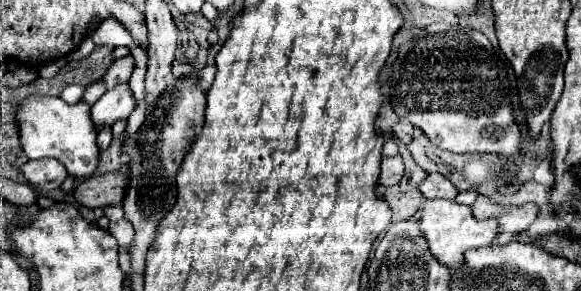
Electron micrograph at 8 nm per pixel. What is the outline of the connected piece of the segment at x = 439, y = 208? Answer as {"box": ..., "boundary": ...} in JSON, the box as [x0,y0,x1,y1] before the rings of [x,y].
{"box":[419,199,497,269],"boundary":[[[433,199],[433,201],[425,201],[419,207],[419,213],[421,213],[421,217],[419,217],[419,231],[427,239],[431,255],[441,265],[447,265],[449,269],[455,269],[455,265],[459,265],[459,261],[463,261],[465,249],[489,245],[491,241],[497,239],[495,219],[475,221],[475,217],[471,217],[471,209],[467,205],[459,205],[455,201]]]}

